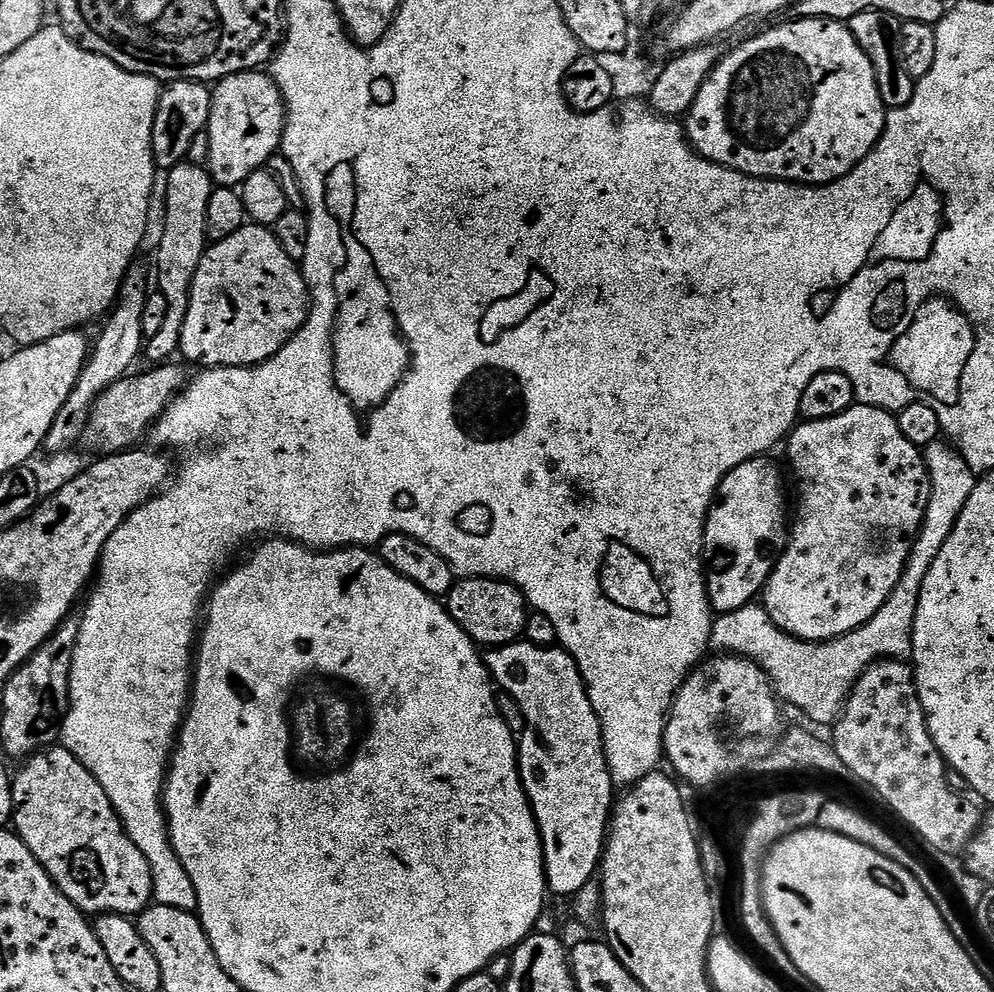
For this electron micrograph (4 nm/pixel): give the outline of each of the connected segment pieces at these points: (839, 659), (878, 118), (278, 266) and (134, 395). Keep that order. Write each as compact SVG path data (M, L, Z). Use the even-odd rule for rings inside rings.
M951 443L927 444L922 451L930 478L930 502L926 506L920 532L910 550L906 570L902 578L898 578L898 586L894 586L894 594L890 594L890 598L882 602L882 610L878 610L878 614L874 614L870 622L858 626L858 630L850 634L842 634L833 640L818 641L800 640L797 636L786 634L769 618L768 611L756 602L733 612L721 612L713 619L711 647L716 648L717 653L740 656L756 664L768 675L772 687L776 689L777 697L785 705L793 704L798 711L805 712L816 724L835 725L836 719L844 711L844 704L848 700L848 695L852 693L852 687L858 682L860 675L877 660L904 660L912 655L912 631L914 618L918 614L918 598L922 594L922 582L926 582L926 574L930 574L930 566L934 566L934 558L938 558L938 550L946 546L946 538L950 538L950 530L954 530L958 522L958 514L962 514L962 506L966 506L966 498L970 498L978 479L977 473L970 470L970 466L960 457Z
M792 18L789 24L780 24L745 44L740 44L732 53L721 55L720 63L706 78L702 90L698 90L698 98L694 98L692 108L686 117L686 139L694 151L702 158L715 164L726 166L735 172L747 176L756 176L760 180L787 180L789 184L833 184L838 178L850 174L858 162L874 150L884 132L884 123L888 112L882 102L882 94L878 90L878 82L874 74L874 66L870 66L870 58L858 46L854 34L849 30L847 23L839 20L805 20Z
M245 223L238 234L217 240L205 248L204 257L194 274L190 306L180 335L179 355L192 364L206 368L246 368L268 360L308 319L310 293L301 265L282 250L275 231L262 224Z
M176 362L155 365L152 367L154 369L142 374L129 374L111 384L98 397L84 427L82 445L86 451L93 452L93 457L103 458L135 449L139 445L136 443L147 435L157 417L172 403L173 397L183 391L188 381L188 373L172 363Z

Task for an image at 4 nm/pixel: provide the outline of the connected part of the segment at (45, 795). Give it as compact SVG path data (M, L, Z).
M53 746L23 761L20 773L12 776L12 818L14 831L20 841L38 858L48 871L48 877L60 888L60 893L85 914L107 914L109 916L139 917L153 903L150 866L142 858L142 850L130 842L124 824L117 816L106 790L62 746Z

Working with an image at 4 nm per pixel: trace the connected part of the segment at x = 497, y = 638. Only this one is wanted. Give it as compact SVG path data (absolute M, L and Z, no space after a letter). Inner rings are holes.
M485 576L457 579L447 594L446 607L454 622L462 626L468 637L475 640L477 645L489 649L517 643L524 635L530 611L524 593L515 584L510 584L507 580L491 580Z

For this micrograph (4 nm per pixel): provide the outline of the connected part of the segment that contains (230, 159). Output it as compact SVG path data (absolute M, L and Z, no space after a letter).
M264 70L239 72L212 88L212 109L206 129L206 167L220 186L239 186L250 174L261 171L278 152L284 138L286 105L278 86Z

